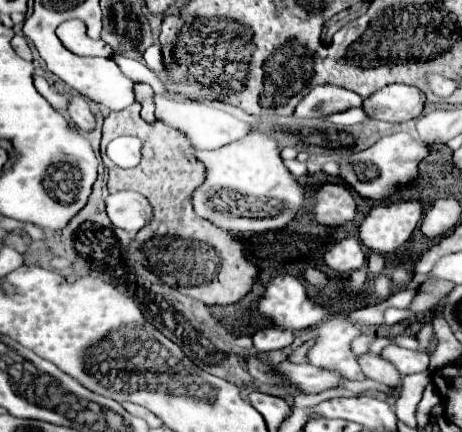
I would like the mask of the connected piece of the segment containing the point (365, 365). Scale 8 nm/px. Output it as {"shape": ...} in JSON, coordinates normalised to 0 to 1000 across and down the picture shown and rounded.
{"shape":[[[794,815],[794,819],[786,819],[786,824],[777,829],[777,843],[781,843],[781,856],[790,861],[790,870],[803,875],[803,880],[829,884],[829,889],[851,894],[851,898],[859,898],[859,894],[868,889],[868,866],[864,866],[864,856],[859,856],[842,833],[833,833],[833,829],[820,824],[820,819]]]}

